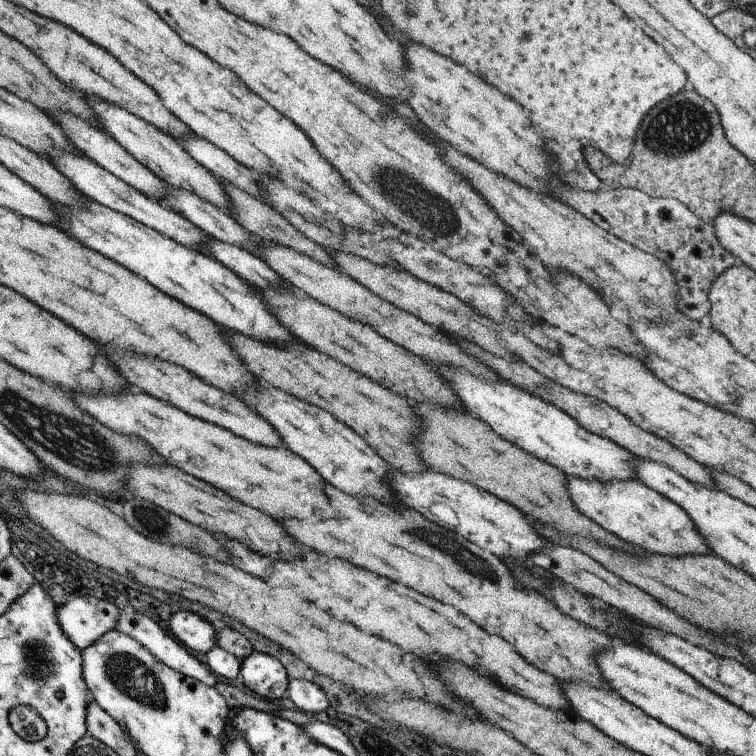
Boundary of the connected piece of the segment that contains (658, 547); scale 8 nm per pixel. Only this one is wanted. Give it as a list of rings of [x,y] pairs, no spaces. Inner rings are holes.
[[[568,475],[567,487],[576,508],[584,516],[646,552],[669,557],[713,554],[688,513],[638,479],[605,483]]]

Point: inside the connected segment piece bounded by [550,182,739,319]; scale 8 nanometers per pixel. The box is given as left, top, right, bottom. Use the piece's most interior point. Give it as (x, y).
(667, 228)

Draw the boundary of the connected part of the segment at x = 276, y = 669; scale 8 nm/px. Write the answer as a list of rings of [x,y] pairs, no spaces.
[[[252,652],[241,660],[242,682],[258,696],[275,702],[286,696],[289,678],[284,666],[270,654]]]

